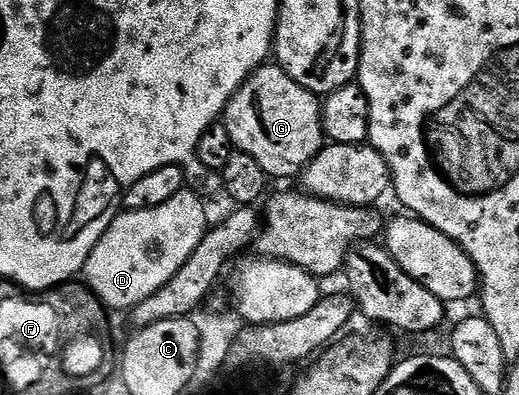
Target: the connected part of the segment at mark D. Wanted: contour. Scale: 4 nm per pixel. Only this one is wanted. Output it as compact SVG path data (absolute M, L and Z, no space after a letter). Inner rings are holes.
M185 189L170 197L170 201L165 201L163 205L154 205L154 209L121 210L84 262L83 282L111 310L128 311L138 305L138 301L146 301L146 297L155 293L163 283L168 283L170 277L174 277L174 273L186 265L190 253L194 253L194 249L198 249L203 241L210 226L204 203L205 200L195 191Z

